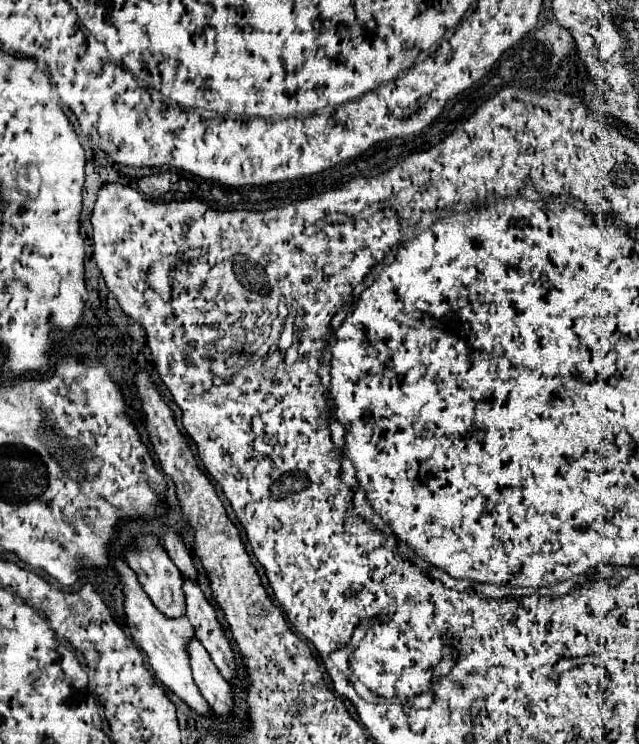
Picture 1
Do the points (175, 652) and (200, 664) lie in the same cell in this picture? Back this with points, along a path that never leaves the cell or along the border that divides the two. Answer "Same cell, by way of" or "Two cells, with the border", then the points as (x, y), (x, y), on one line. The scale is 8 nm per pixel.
Two cells, with the border (195, 637), (191, 638), (186, 645), (189, 664), (193, 680), (201, 696), (210, 704), (212, 712)

